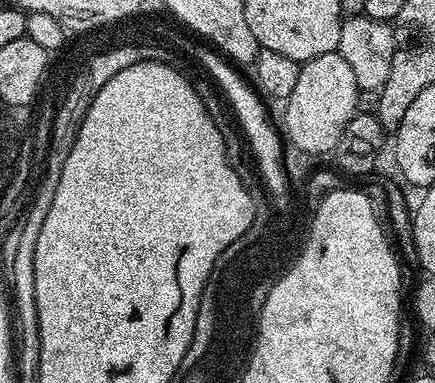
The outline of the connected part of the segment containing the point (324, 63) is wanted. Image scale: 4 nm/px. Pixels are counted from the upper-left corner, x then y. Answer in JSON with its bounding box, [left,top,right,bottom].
[284,51,357,156]

